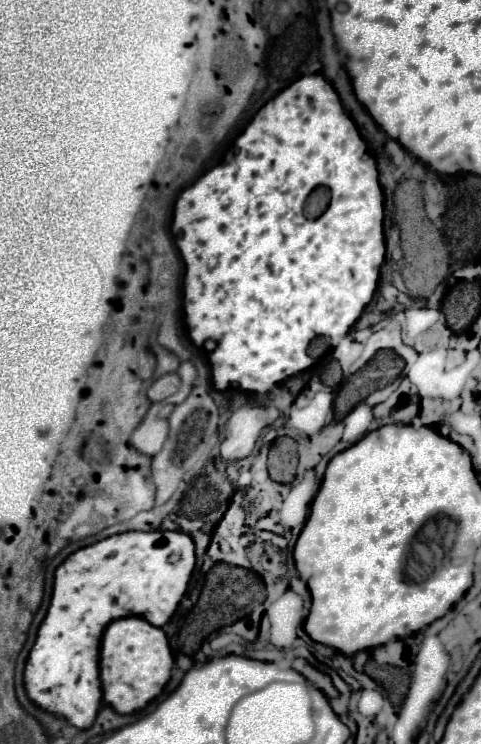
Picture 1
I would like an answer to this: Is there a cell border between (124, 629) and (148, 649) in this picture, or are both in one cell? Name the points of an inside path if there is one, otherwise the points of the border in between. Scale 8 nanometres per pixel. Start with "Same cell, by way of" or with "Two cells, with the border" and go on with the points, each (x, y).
Same cell, by way of (139, 633)

